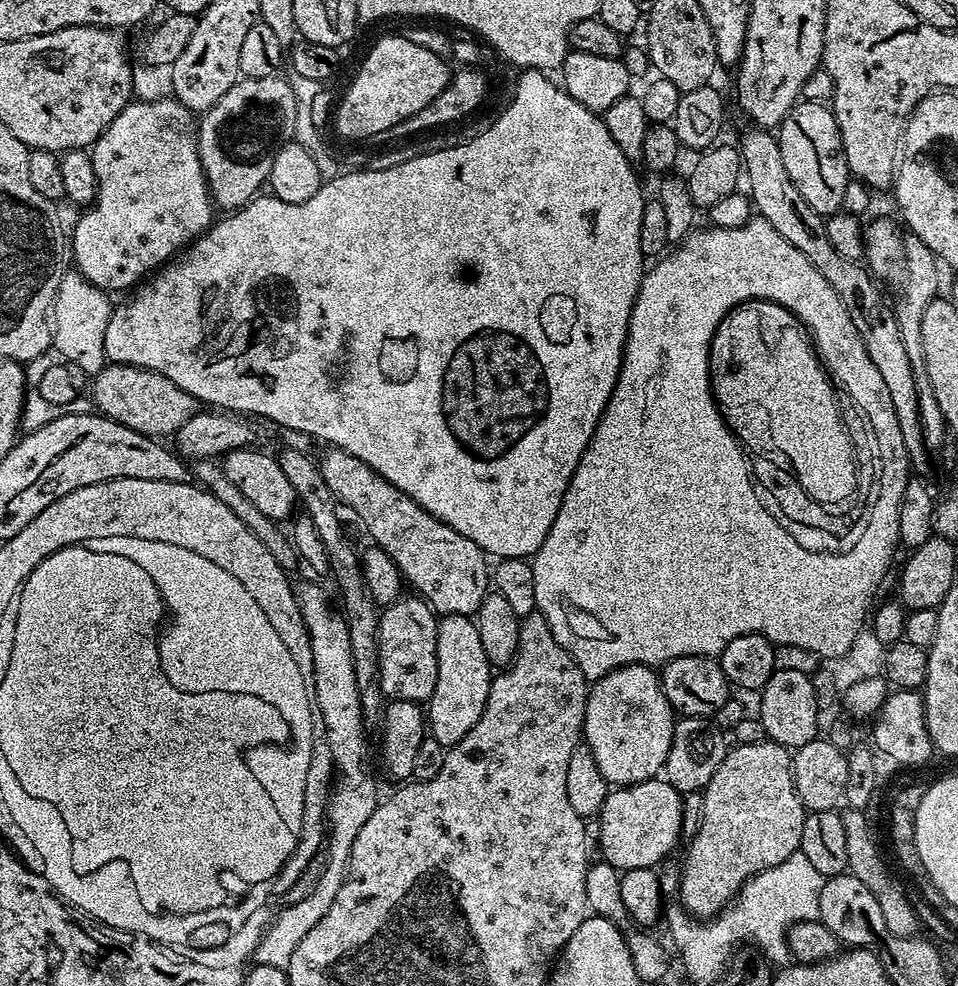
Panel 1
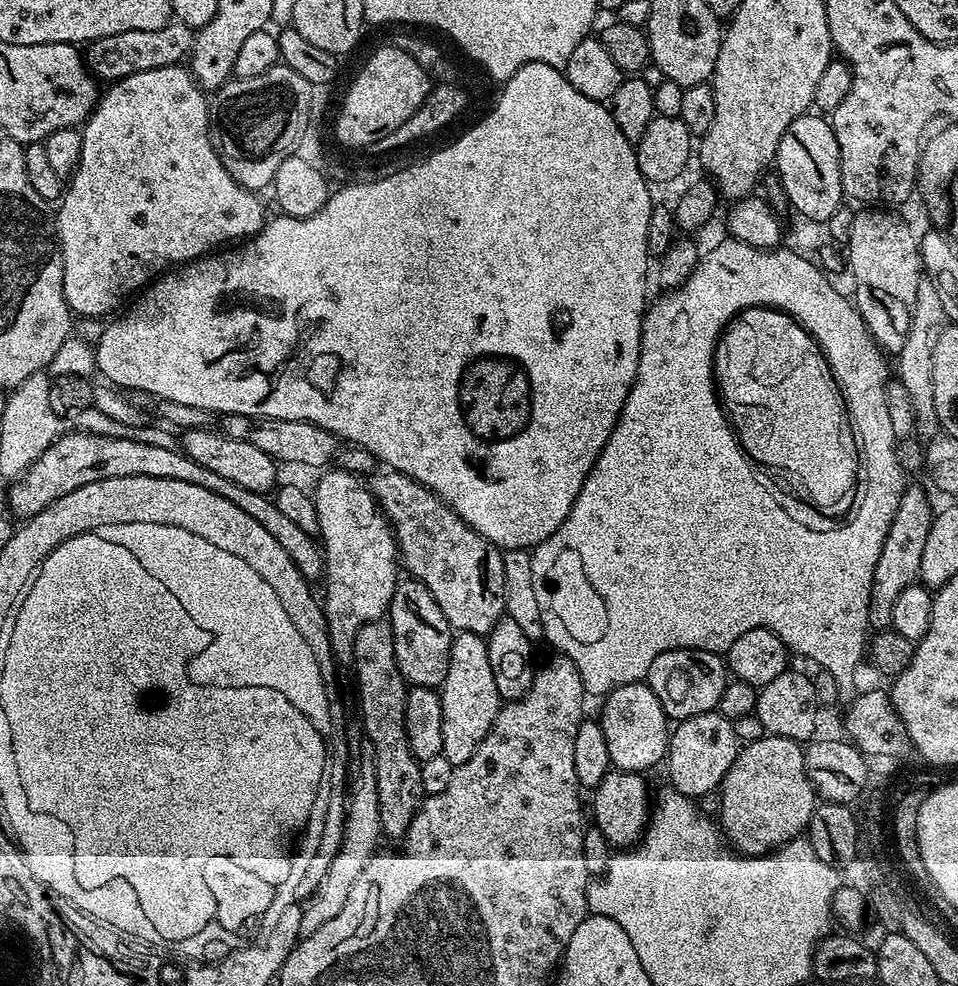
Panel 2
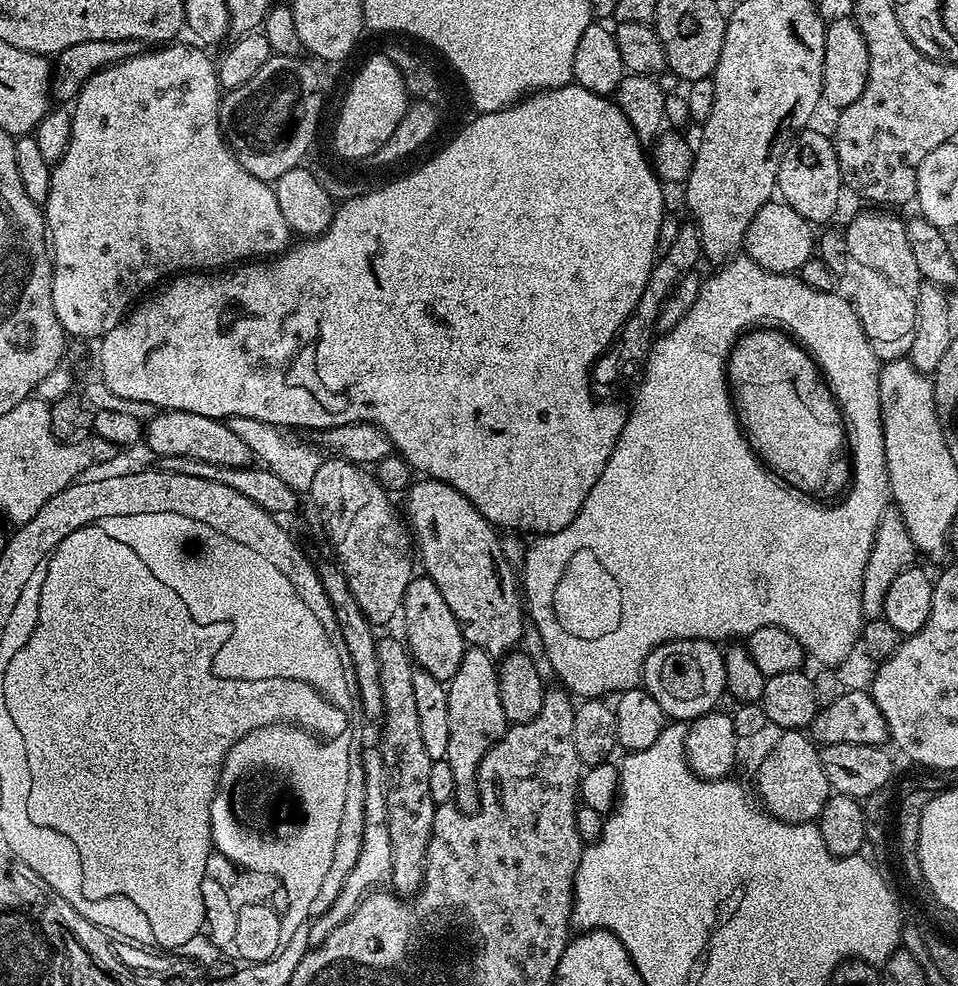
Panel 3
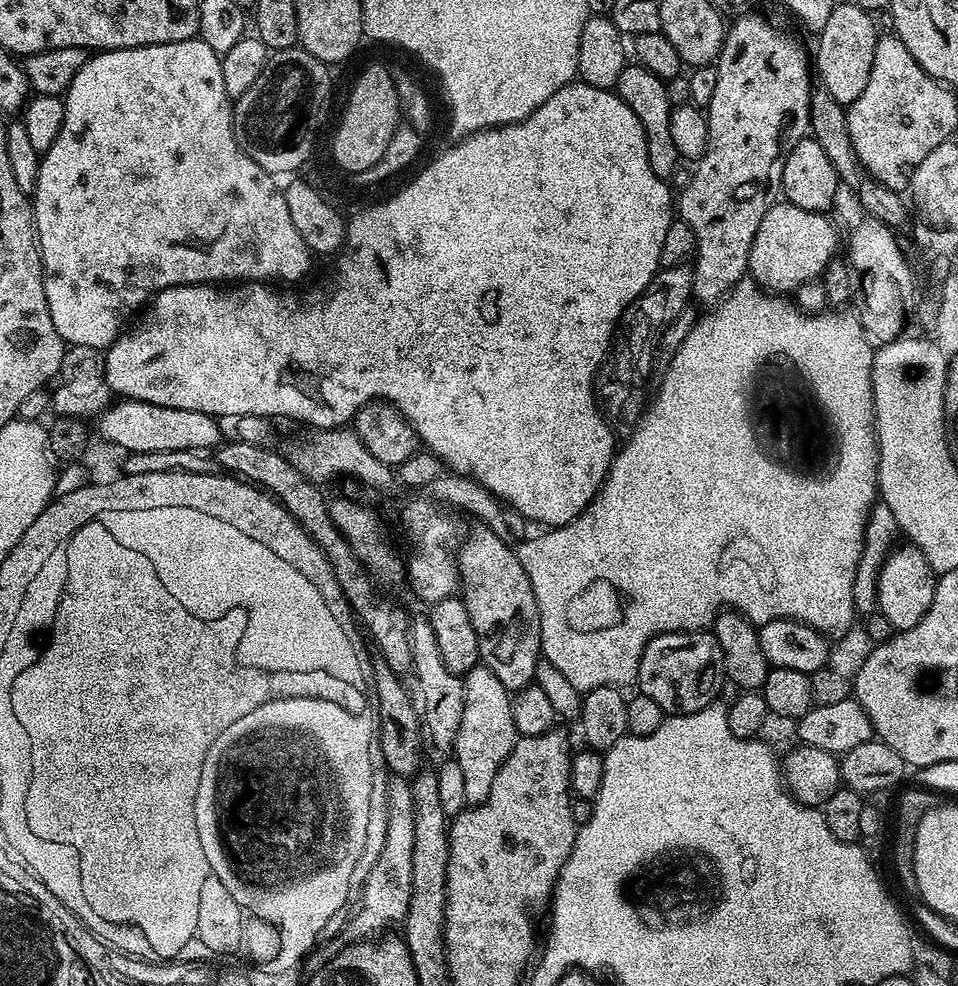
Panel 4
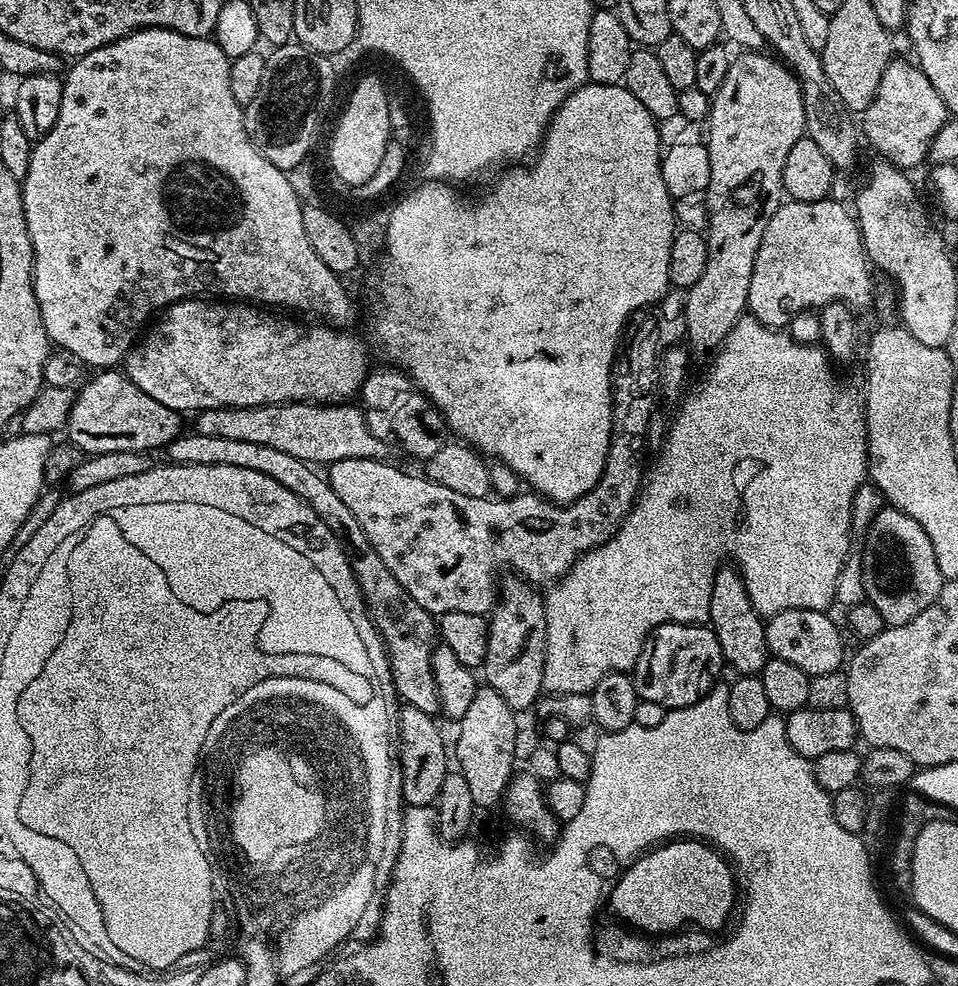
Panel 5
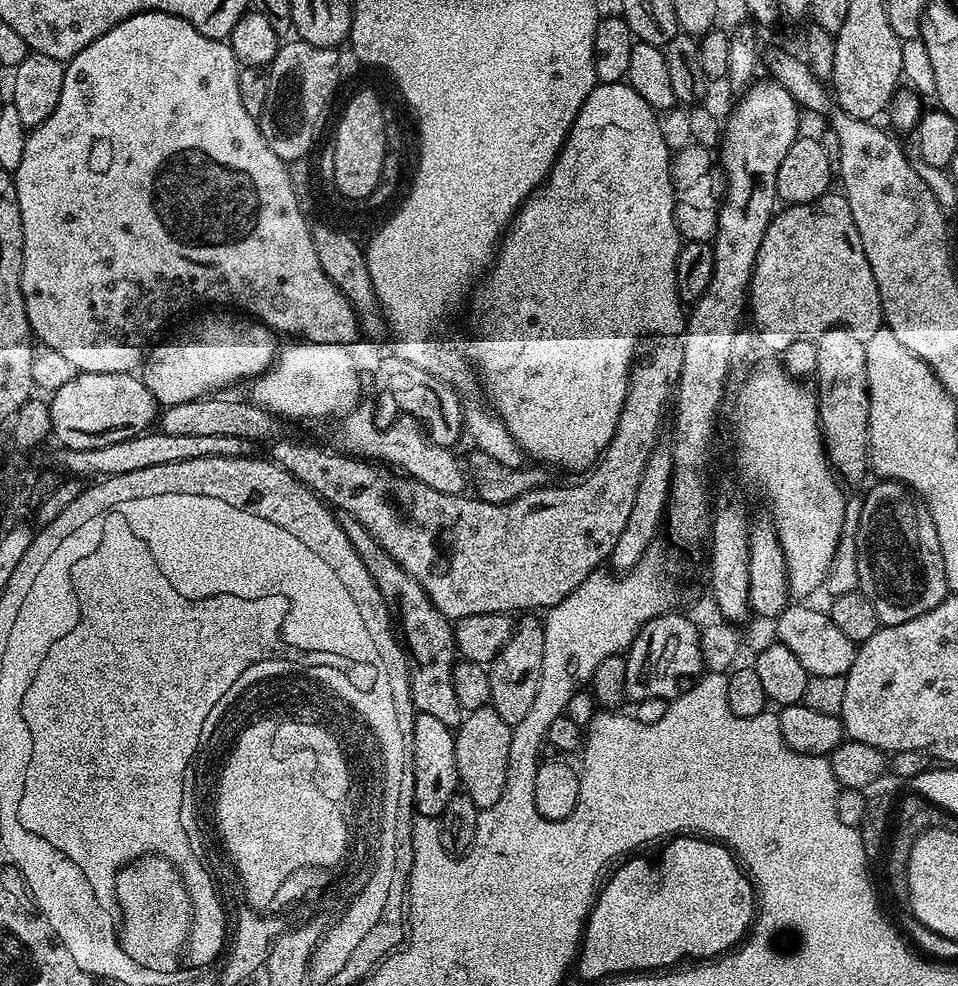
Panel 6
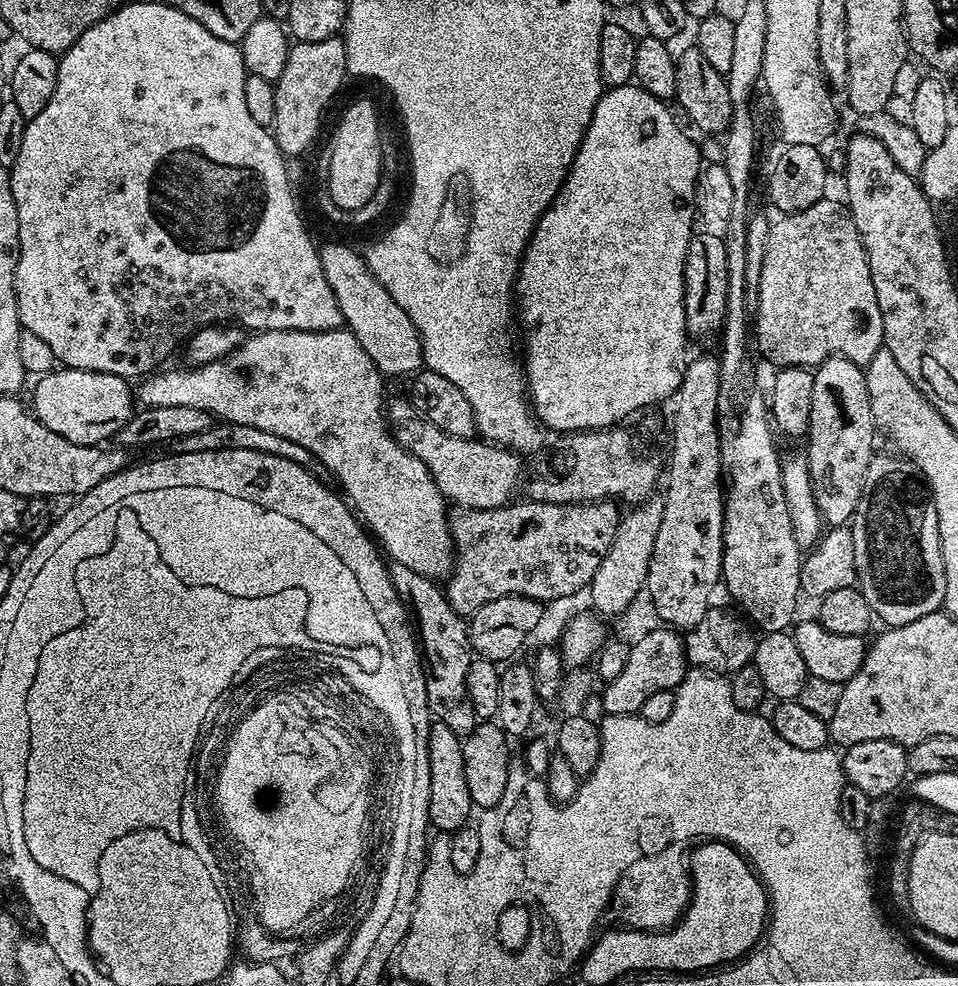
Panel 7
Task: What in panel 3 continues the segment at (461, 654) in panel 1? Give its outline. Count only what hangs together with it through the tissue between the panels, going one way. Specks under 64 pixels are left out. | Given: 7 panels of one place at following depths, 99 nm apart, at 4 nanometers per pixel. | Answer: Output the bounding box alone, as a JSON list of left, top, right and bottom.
[446,647,510,816]

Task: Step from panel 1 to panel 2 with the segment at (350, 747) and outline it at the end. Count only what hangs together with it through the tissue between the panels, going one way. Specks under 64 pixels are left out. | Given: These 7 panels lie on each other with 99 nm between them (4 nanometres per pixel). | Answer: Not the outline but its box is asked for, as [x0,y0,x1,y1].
[300,754,382,933]

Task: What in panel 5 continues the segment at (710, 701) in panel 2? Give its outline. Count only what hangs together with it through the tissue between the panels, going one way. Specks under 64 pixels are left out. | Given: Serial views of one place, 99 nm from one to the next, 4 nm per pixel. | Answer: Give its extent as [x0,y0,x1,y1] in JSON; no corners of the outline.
[630,624,725,710]

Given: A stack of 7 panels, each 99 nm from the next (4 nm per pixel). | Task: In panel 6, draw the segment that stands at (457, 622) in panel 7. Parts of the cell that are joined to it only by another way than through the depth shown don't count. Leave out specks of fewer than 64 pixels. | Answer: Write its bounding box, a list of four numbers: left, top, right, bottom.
[336,511,466,730]

